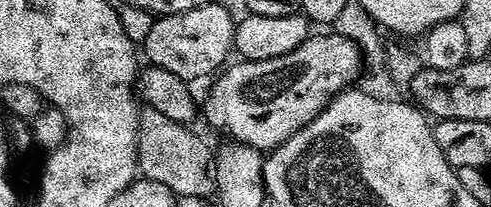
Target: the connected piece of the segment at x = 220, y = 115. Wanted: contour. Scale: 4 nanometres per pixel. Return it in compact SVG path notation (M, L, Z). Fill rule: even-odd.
M334 32L312 33L301 44L297 44L293 52L285 56L277 56L273 60L257 60L256 62L239 60L236 63L236 66L228 65L210 83L212 84L211 91L208 92L207 99L201 102L201 114L202 117L203 114L207 117L209 125L232 134L235 137L232 139L236 143L252 146L260 152L270 152L285 140L289 140L289 136L293 136L305 124L313 121L327 107L334 95L351 86L354 83L351 81L358 76L359 70L361 74L361 55L357 44L353 44L353 40Z

